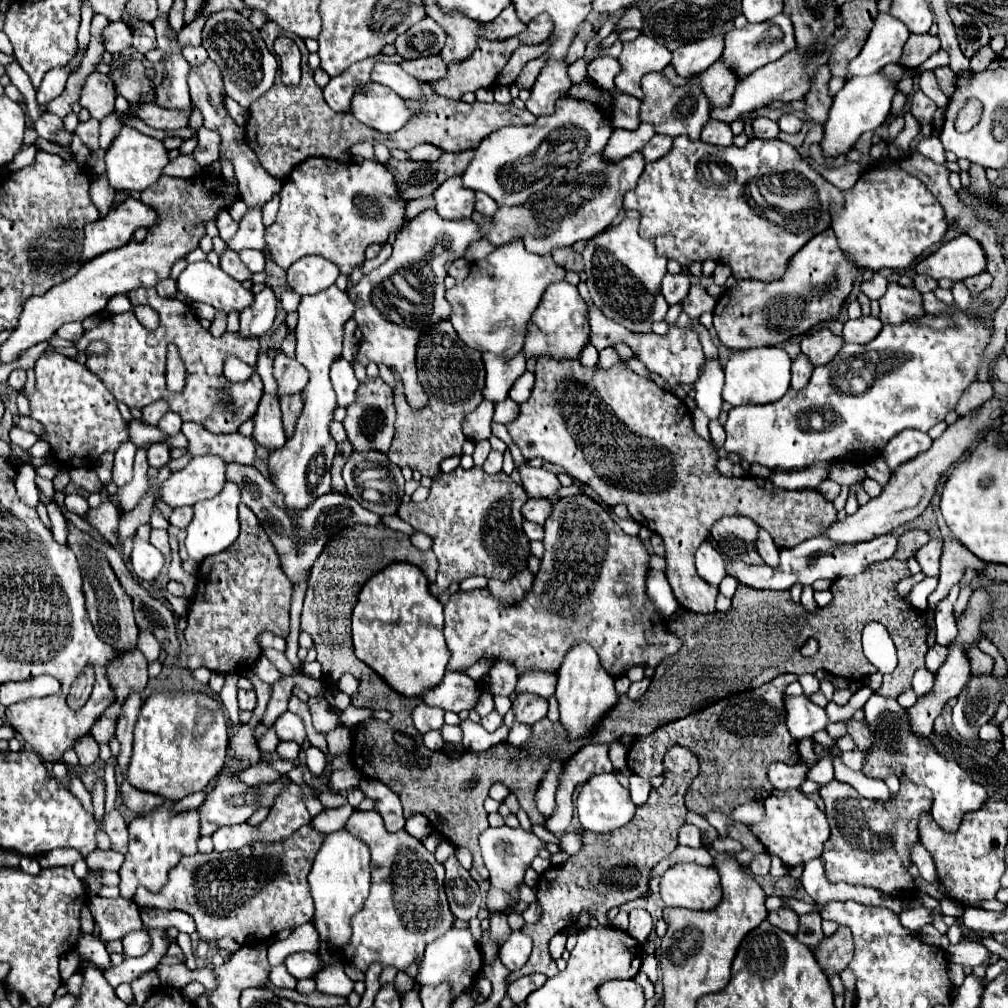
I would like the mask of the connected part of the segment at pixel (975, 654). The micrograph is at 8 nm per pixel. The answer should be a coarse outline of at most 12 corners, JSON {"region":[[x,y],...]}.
{"region":[[975,644],[965,646],[974,676],[991,674],[993,660]]}

